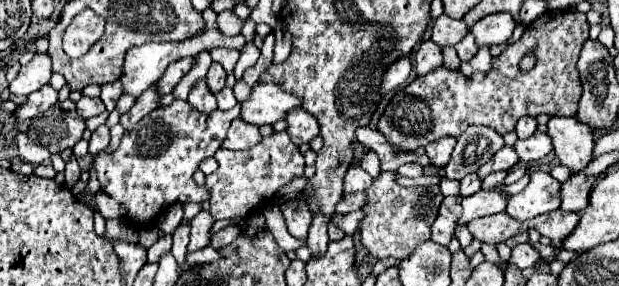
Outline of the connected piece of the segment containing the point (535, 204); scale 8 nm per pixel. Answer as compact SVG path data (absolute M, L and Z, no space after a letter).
M533 171L529 185L521 193L509 197L507 213L513 219L527 221L537 215L555 211L561 201L559 187L561 187L561 183L557 183L549 173Z

